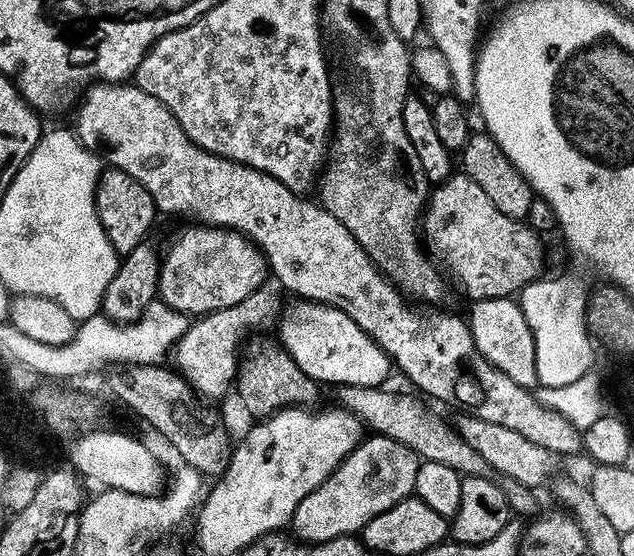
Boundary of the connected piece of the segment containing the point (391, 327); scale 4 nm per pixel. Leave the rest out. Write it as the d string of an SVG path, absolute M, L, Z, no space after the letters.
M99 81L89 85L83 94L84 99L76 110L76 137L87 150L103 155L106 162L108 157L109 167L134 176L134 180L138 180L138 184L150 192L161 215L189 214L196 218L192 220L197 223L222 226L246 235L259 246L271 277L273 274L290 293L296 294L292 296L297 299L323 302L326 306L346 312L346 316L350 316L350 320L354 320L354 324L358 324L366 336L370 336L383 348L395 369L397 366L421 390L421 395L429 394L444 402L461 402L465 411L491 424L513 429L555 456L581 453L582 434L575 424L566 416L543 406L531 389L519 386L506 372L492 366L476 350L471 328L463 317L460 319L456 314L439 314L436 308L421 308L406 300L405 295L377 270L352 233L337 218L330 216L330 212L323 206L315 201L307 202L304 196L274 176L265 174L263 170L255 170L241 162L204 150L186 134L174 112L170 112L162 100L150 96L150 92L141 86Z

